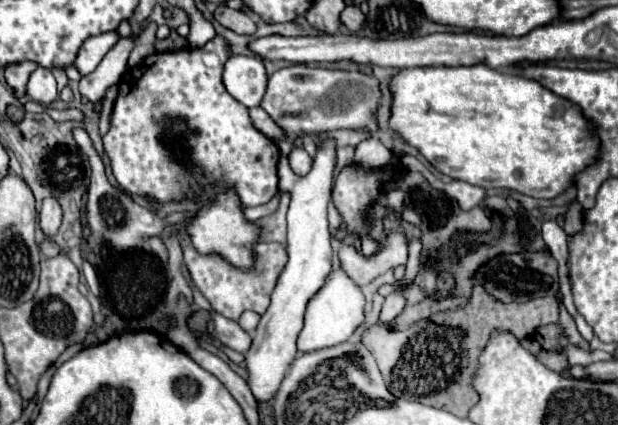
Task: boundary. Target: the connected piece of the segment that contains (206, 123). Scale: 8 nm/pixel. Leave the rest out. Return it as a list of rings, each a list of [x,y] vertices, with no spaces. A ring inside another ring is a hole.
[[[215,35],[207,45],[199,49],[179,49],[153,53],[141,65],[129,69],[119,81],[119,95],[115,99],[111,129],[103,137],[103,147],[107,157],[111,159],[111,169],[117,183],[127,191],[139,197],[149,195],[159,201],[181,201],[185,197],[195,197],[197,185],[199,189],[207,183],[227,183],[235,185],[245,207],[255,207],[267,203],[277,193],[277,161],[279,147],[273,139],[265,137],[255,129],[249,117],[249,109],[231,97],[221,81],[223,65],[229,59],[229,43],[225,37]],[[163,117],[183,117],[193,131],[189,137],[181,139],[181,145],[189,149],[189,167],[181,167],[173,163],[171,151],[163,145]]]

